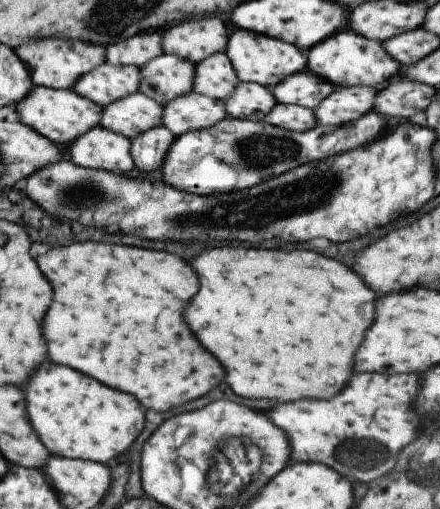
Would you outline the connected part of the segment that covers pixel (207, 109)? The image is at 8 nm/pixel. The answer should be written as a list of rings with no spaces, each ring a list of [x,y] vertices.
[[[191,92],[164,105],[161,126],[180,137],[192,130],[209,129],[227,117],[225,101]]]

